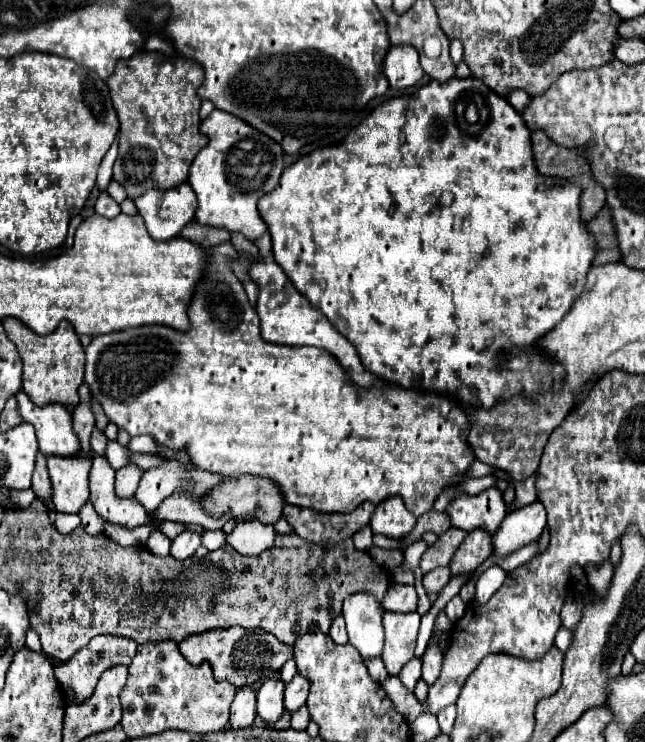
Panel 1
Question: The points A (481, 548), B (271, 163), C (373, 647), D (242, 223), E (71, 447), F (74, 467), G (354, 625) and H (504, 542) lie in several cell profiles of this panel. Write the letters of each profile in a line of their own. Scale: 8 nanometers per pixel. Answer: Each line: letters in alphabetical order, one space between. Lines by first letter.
A
B D
C G
E
F
H

